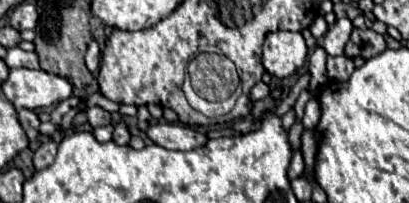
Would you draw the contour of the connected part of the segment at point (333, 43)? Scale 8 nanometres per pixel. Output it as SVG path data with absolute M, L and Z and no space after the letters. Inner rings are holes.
M347 17L337 19L337 23L325 33L321 47L327 51L327 55L343 55L343 47L349 41L351 31L353 31L353 25Z

